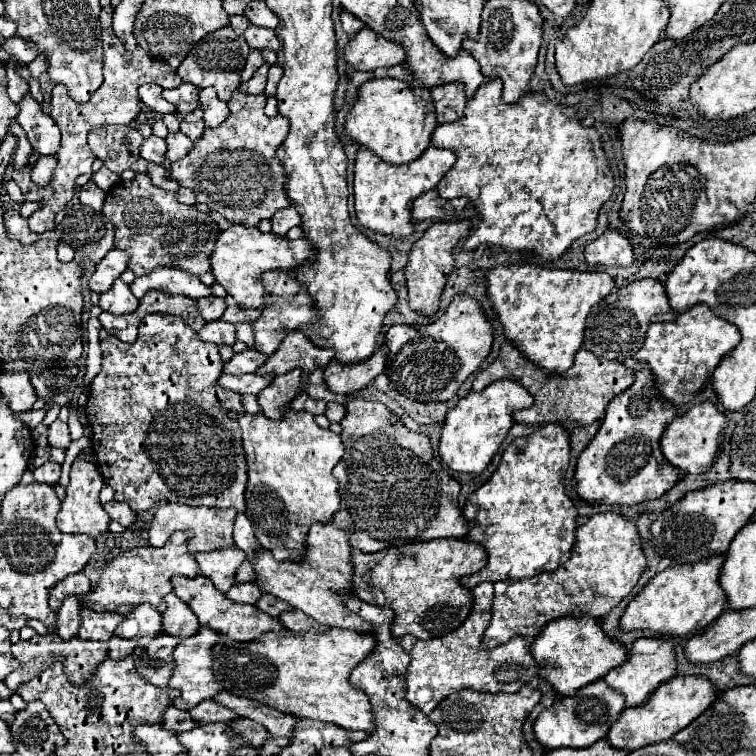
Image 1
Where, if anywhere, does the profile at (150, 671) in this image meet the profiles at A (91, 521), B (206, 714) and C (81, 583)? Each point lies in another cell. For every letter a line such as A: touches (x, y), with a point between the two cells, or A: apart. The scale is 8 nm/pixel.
A: apart
B: apart
C: apart

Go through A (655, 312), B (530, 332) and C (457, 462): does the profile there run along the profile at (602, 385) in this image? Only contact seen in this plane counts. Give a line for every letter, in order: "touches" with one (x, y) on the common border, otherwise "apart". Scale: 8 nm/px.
A: touches (600, 357)
B: touches (538, 365)
C: touches (513, 381)

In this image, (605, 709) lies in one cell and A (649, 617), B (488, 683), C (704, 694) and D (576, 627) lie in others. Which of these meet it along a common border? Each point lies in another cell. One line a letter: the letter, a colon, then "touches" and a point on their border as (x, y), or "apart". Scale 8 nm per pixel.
A: apart
B: apart
C: touches (613, 722)
D: touches (579, 689)

